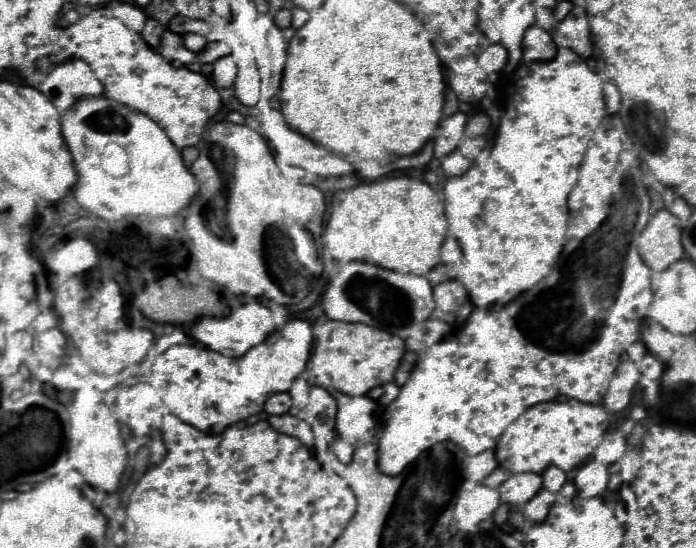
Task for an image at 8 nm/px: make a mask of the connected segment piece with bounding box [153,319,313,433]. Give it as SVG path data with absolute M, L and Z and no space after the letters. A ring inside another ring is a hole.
M293 319L241 357L225 357L201 345L173 345L155 359L153 373L167 377L165 407L171 415L201 431L221 433L225 427L259 413L271 393L289 391L291 383L305 371L311 349L311 323Z

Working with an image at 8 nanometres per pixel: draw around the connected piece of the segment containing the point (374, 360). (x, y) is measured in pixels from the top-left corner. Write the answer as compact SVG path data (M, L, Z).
M325 321L315 327L315 349L311 371L319 385L337 389L347 395L365 395L373 387L385 385L393 379L403 357L405 343L401 337L373 329L371 325Z

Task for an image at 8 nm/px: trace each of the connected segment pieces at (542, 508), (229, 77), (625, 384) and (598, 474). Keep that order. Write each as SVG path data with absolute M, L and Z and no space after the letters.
M541 487L541 489L535 493L535 497L523 505L523 509L525 509L525 513L527 513L527 517L529 517L531 521L539 523L539 521L543 521L543 519L547 517L547 513L549 513L551 505L555 503L555 499L557 499L557 497L555 497L553 493L549 493L545 487Z
M221 57L213 63L213 73L211 81L215 89L225 89L231 87L235 81L235 61L231 57Z
M625 361L625 363L621 363L621 365L617 367L617 373L615 373L613 381L611 381L611 389L631 391L631 389L637 385L639 377L641 377L641 373L639 373L639 369L635 367L635 363Z
M591 459L577 469L573 483L577 485L577 491L581 497L599 497L607 491L609 469L605 463Z

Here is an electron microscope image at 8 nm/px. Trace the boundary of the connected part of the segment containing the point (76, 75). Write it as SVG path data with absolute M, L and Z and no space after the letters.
M73 57L55 63L39 85L39 91L45 93L57 109L65 111L81 97L101 95L103 85L101 81L97 81L89 63Z

